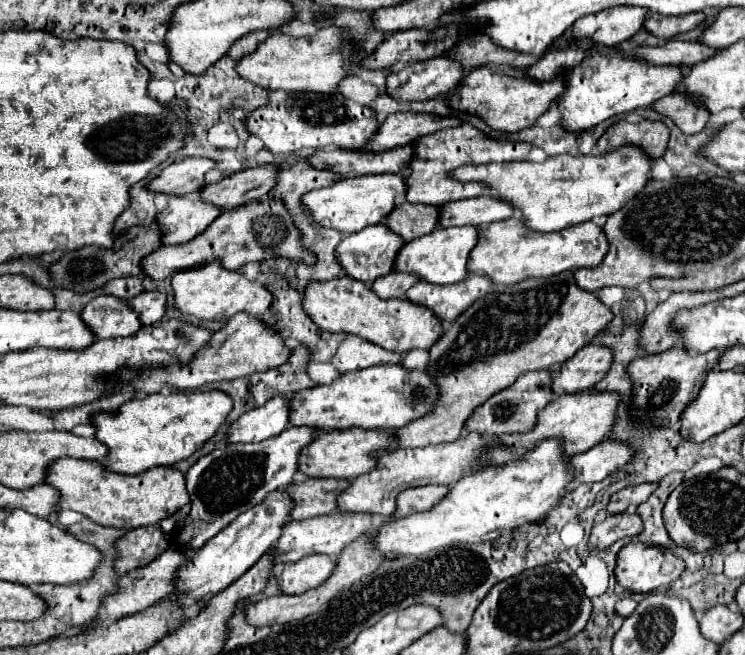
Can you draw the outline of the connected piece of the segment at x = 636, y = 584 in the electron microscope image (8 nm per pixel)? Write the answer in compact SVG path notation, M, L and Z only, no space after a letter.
M630 542L618 552L614 576L616 584L632 594L646 594L656 588L666 588L684 570L684 562L676 556L666 556L666 550Z

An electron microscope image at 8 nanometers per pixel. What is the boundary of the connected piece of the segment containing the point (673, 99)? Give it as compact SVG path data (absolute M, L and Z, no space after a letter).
M676 90L670 96L660 98L658 102L652 104L652 108L658 110L660 114L672 118L674 124L684 134L696 134L696 132L704 130L704 126L710 120L708 110L704 106L698 106L696 102L692 102L692 98L680 90Z

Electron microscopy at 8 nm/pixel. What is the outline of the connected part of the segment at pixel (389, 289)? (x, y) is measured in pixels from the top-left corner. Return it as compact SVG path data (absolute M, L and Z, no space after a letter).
M394 270L392 274L386 274L384 278L376 278L376 282L372 284L372 290L384 300L386 298L406 298L408 288L412 288L416 282L420 282L416 274L400 274L398 270Z

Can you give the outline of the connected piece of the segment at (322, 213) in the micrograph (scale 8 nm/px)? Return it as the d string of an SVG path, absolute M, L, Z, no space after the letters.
M402 174L346 176L328 188L308 192L302 198L302 204L318 224L334 228L342 234L354 234L356 230L364 230L364 226L380 224L396 208L396 198L404 198L406 192L408 186Z

